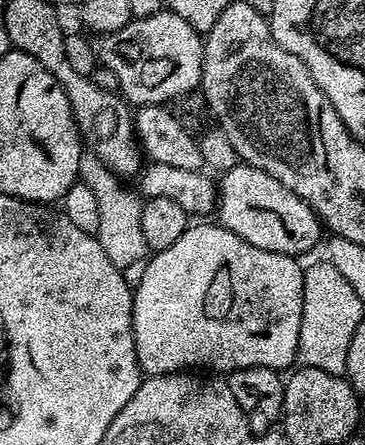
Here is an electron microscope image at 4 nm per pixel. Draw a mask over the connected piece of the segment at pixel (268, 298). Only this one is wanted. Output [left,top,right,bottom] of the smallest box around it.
[133,224,305,376]

